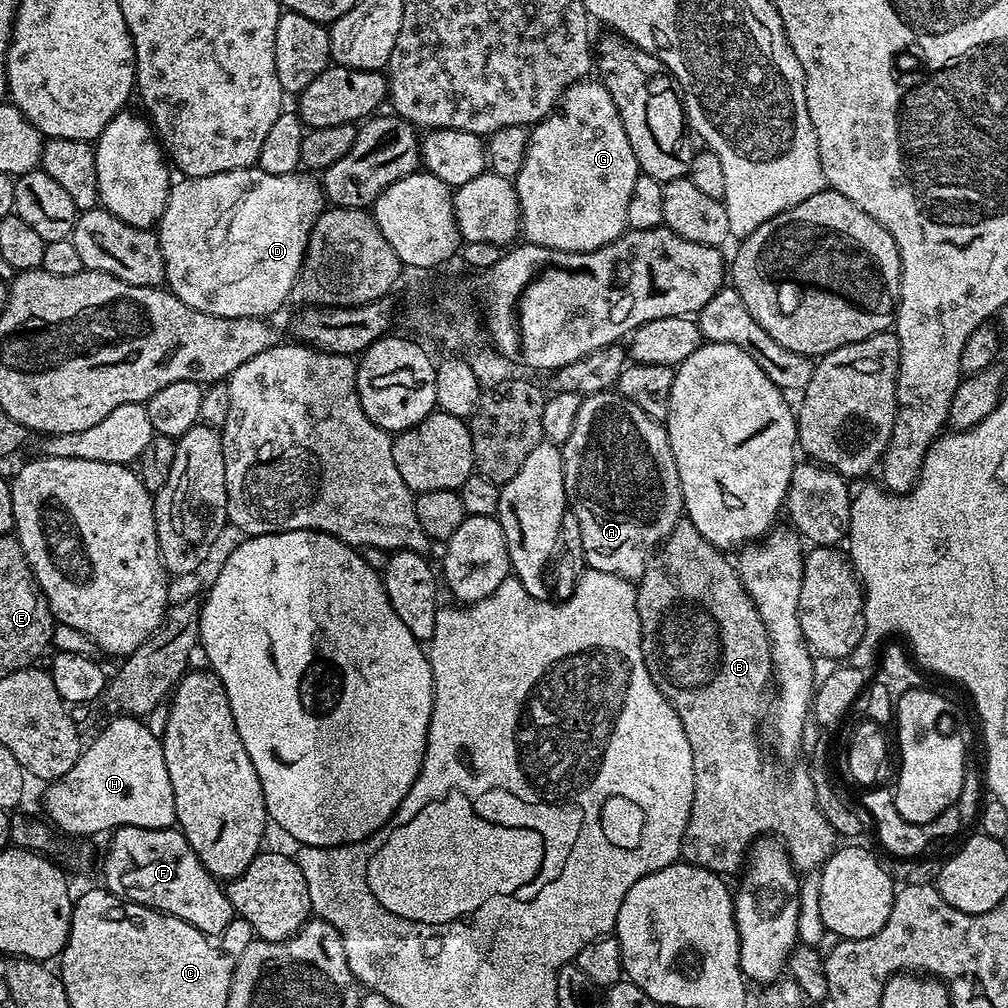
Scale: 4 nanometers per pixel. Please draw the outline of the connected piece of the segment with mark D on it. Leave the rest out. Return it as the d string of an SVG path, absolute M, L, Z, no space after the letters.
M258 166L243 168L242 170L230 170L222 174L210 174L209 176L189 176L180 178L168 189L168 201L166 210L162 214L158 225L160 249L164 259L164 278L168 291L173 292L186 306L194 310L202 310L202 314L210 314L218 318L261 318L271 317L271 312L276 312L293 295L296 282L300 278L300 267L304 265L304 255L308 249L308 239L312 233L312 227L320 213L326 207L324 190L319 183L311 180L313 177L300 176L299 171L290 174L266 174Z

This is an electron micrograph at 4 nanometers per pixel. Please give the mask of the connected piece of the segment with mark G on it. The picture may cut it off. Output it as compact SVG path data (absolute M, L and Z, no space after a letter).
M596 78L572 84L558 107L529 131L522 168L514 177L523 239L563 252L593 252L612 244L628 228L626 206L634 191L634 182L641 174L634 150L630 150L630 138L626 138L626 130L622 130L618 106L614 106L614 98L610 98L606 86Z

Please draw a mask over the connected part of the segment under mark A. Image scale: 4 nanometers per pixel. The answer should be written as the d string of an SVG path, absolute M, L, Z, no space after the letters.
M596 392L581 399L574 431L562 451L568 508L582 530L585 565L639 581L670 530L685 515L667 427L621 392Z

